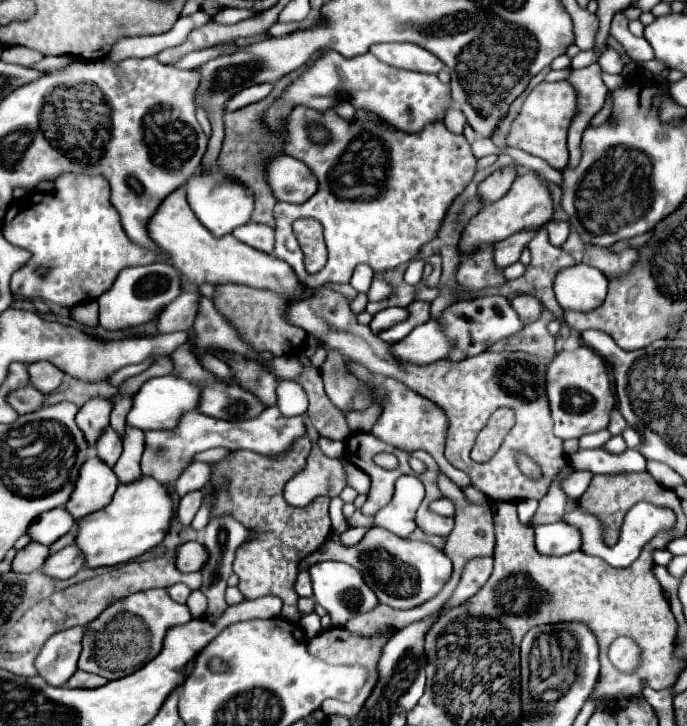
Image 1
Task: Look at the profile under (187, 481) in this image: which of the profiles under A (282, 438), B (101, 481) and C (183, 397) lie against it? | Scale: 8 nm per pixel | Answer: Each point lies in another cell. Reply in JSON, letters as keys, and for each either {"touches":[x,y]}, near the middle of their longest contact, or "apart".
{"A":{"touches":[182,472]},"B":"apart","C":"apart"}

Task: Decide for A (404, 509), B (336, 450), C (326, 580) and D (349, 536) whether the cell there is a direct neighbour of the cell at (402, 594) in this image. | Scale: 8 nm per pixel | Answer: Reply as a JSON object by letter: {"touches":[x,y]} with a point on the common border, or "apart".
{"A":{"touches":[391,532]},"B":"apart","C":{"touches":[355,569]},"D":{"touches":[353,544]}}

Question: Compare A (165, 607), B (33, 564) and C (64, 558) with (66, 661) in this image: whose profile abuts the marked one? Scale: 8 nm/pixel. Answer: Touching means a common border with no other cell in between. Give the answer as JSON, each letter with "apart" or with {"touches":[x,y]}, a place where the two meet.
{"A":{"touches":[81,648]},"B":"apart","C":"apart"}

